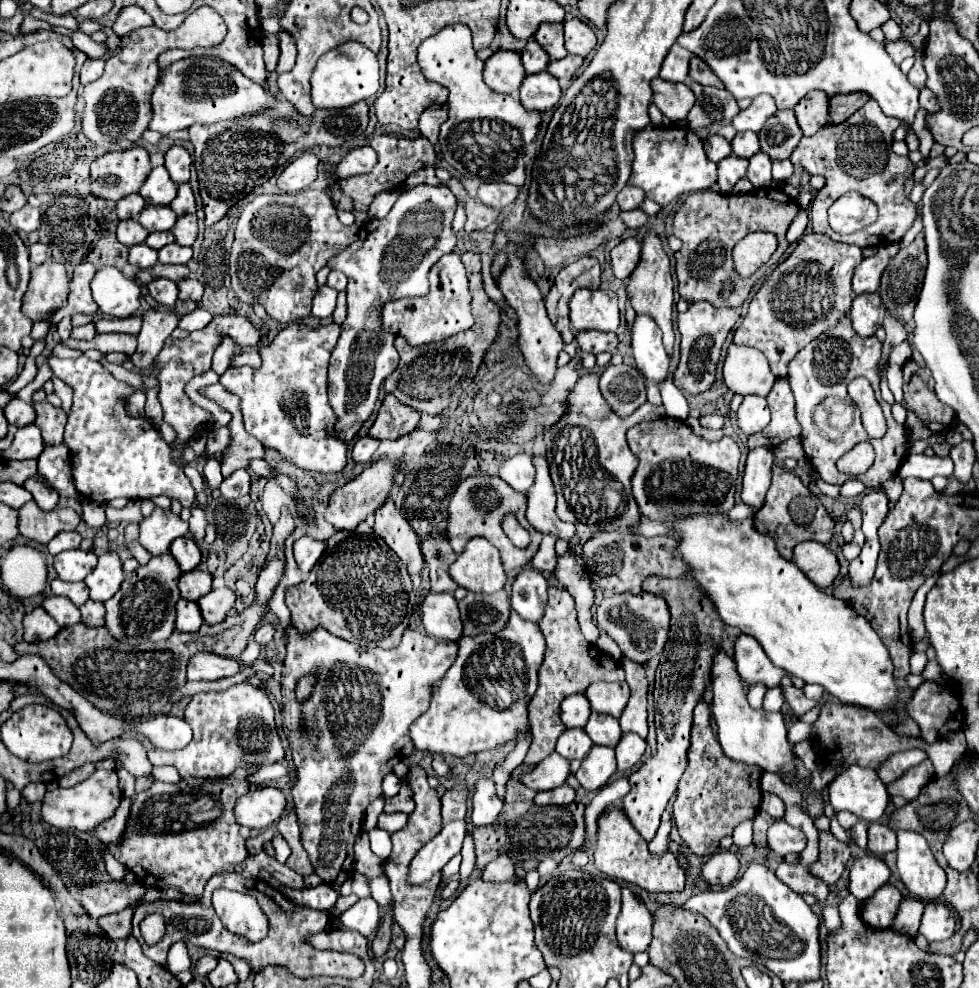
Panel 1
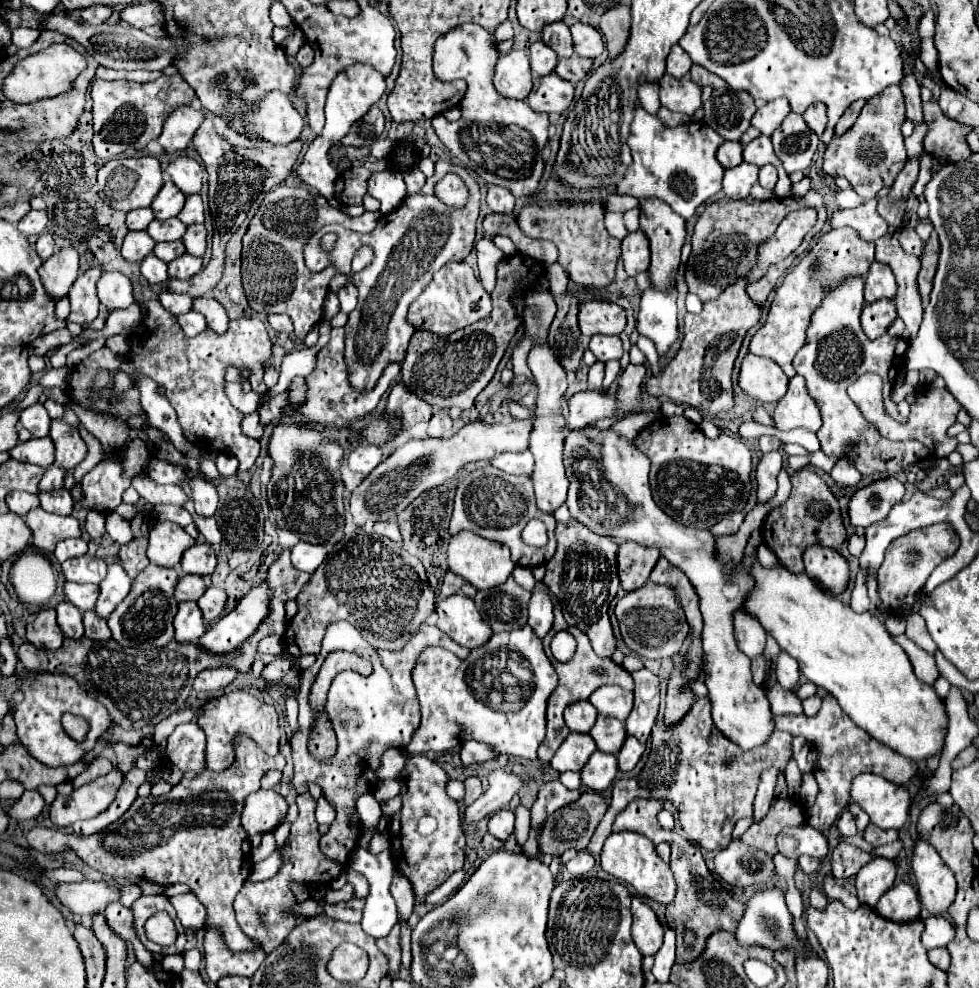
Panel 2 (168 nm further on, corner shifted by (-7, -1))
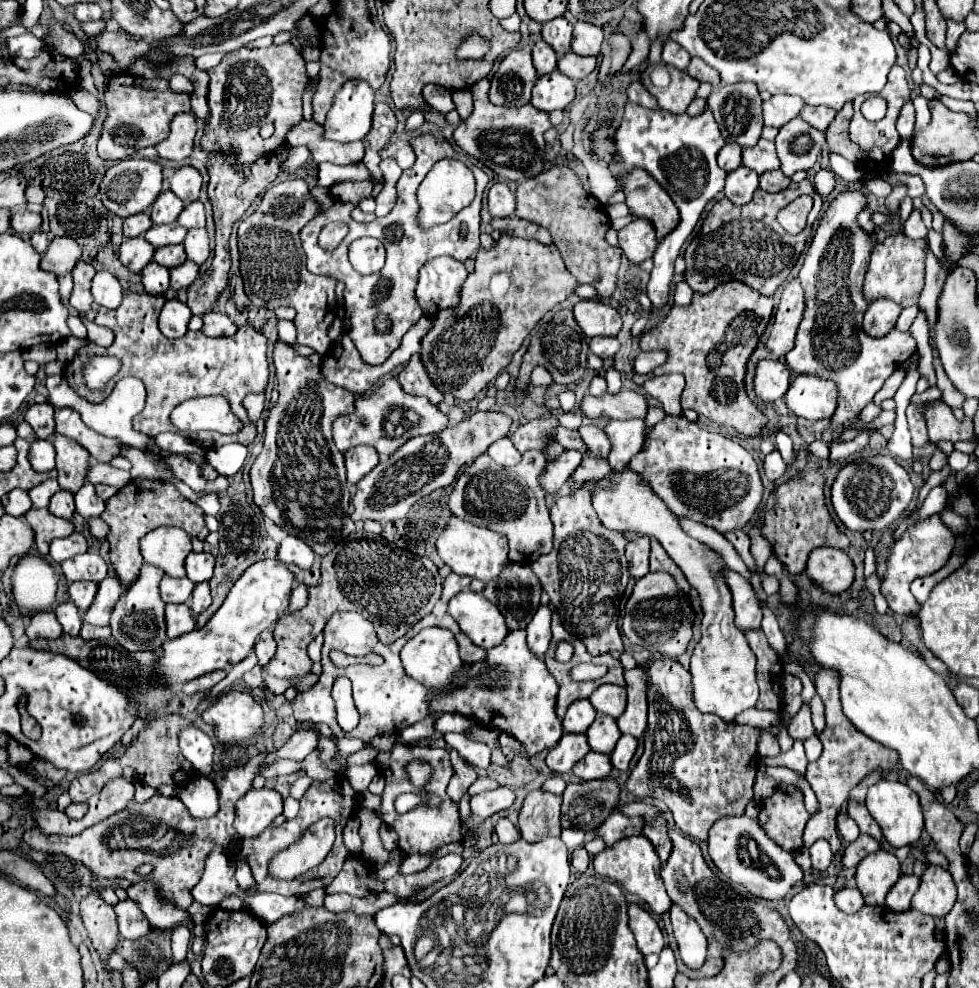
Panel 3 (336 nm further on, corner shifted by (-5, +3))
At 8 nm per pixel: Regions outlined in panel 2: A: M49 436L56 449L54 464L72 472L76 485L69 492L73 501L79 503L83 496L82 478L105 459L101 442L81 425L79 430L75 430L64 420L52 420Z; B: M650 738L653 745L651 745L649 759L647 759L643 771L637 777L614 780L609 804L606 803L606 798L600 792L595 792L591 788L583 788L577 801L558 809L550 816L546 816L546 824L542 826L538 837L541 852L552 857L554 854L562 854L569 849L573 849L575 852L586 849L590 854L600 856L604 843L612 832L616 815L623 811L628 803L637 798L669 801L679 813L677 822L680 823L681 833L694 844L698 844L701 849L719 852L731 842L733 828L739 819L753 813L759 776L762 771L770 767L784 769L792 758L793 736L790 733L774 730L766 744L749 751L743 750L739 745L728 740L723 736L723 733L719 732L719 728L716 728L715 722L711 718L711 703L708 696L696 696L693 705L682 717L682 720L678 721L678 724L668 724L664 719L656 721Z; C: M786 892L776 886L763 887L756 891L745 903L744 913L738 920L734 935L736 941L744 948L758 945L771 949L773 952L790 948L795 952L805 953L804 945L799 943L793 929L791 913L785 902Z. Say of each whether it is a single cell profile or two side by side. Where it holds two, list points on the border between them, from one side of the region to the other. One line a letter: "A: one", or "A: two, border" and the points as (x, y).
A: two, border (77, 430), (85, 443), (86, 453), (72, 471)
B: two, border (608, 804), (597, 826), (586, 848)
C: one

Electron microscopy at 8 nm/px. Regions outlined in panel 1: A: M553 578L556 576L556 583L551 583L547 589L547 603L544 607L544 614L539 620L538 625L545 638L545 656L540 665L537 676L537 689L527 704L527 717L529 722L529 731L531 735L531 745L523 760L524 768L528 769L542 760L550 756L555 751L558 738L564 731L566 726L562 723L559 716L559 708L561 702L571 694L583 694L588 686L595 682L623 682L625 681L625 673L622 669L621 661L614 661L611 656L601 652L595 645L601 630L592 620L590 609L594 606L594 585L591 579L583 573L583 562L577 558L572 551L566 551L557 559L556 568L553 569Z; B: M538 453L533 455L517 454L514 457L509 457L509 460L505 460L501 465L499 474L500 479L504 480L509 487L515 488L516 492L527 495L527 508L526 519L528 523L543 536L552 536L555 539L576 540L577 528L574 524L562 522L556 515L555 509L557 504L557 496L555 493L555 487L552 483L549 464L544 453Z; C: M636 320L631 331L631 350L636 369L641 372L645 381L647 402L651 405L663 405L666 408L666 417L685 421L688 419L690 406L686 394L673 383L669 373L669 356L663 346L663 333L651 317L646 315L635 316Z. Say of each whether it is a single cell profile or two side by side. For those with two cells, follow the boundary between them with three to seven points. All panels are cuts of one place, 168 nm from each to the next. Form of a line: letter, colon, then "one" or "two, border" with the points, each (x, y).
A: two, border (555, 583), (562, 586), (574, 599), (581, 633), (589, 642), (594, 644)
B: two, border (531, 455), (532, 467), (535, 473), (532, 484), (526, 492), (527, 494)
C: two, border (669, 374), (659, 384), (659, 396), (662, 404)

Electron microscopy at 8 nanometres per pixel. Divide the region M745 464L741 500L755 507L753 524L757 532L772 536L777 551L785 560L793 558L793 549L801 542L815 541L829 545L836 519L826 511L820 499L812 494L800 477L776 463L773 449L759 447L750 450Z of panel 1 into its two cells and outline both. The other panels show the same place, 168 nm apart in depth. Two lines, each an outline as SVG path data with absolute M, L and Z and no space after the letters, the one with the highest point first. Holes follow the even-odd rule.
M759 447L750 450L745 464L741 500L757 510L771 486L771 471L776 464L773 449Z
M776 463L771 471L771 486L762 506L753 516L757 532L772 536L776 549L785 560L793 558L793 549L801 542L815 541L829 545L833 536L835 520L820 499L803 484L800 477L782 464Z

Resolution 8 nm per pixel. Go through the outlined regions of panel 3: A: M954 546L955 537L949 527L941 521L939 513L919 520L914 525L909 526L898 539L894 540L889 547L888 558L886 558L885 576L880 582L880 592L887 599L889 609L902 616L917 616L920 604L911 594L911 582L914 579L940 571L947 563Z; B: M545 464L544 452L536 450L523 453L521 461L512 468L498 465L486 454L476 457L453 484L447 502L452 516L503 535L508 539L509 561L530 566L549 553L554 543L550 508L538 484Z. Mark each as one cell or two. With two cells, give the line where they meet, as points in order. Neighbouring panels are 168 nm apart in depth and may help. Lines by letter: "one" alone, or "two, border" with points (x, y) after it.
A: one
B: one

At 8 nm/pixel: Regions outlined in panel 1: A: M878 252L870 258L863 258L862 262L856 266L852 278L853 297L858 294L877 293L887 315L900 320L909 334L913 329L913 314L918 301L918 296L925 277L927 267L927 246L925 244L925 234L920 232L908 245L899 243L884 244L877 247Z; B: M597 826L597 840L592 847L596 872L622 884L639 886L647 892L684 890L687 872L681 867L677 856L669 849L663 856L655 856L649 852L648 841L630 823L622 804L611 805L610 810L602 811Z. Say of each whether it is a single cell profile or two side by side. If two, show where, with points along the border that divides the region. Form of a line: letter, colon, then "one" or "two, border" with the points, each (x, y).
A: two, border (901, 245), (897, 253), (884, 268), (880, 276), (877, 292)
B: one

